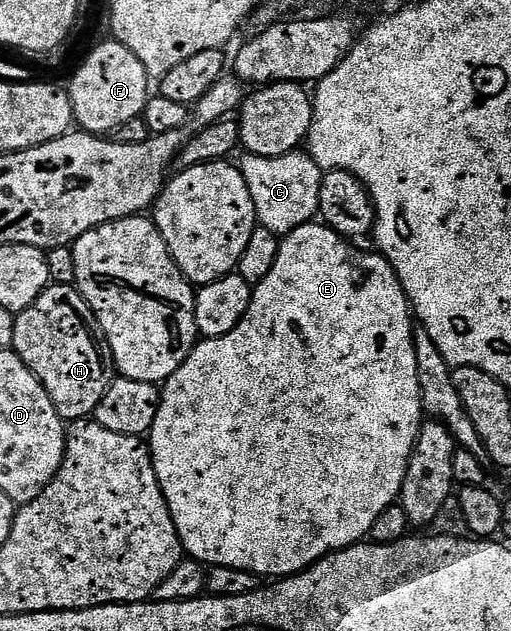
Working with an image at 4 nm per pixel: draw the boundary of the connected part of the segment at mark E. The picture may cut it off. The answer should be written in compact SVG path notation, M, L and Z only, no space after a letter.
M318 220L304 224L300 228L293 230L291 234L285 235L278 243L278 255L276 256L276 264L272 264L272 272L268 272L268 276L264 276L264 280L260 280L253 287L250 303L248 304L248 312L244 312L240 324L236 324L236 328L232 328L232 332L228 332L219 338L202 338L195 345L194 351L184 360L184 364L180 364L180 368L176 368L176 372L170 378L167 378L161 387L162 399L160 400L160 408L156 412L156 420L152 424L148 435L150 458L154 462L156 480L160 484L162 495L168 504L168 512L172 516L172 524L176 524L176 532L178 533L178 539L182 541L183 551L193 558L194 561L201 562L207 567L223 566L233 570L247 570L248 573L259 575L263 579L281 580L288 578L292 574L298 574L302 570L307 570L310 565L314 562L319 562L327 554L332 554L336 550L342 550L346 546L357 546L359 542L369 535L373 524L380 519L380 514L399 501L406 469L418 439L418 430L424 421L422 401L420 400L420 380L416 372L416 348L414 347L416 322L412 317L410 302L406 299L404 288L400 284L400 280L396 276L390 261L377 252L369 254L368 251L357 250L354 246L357 245L351 244L341 234L335 232L331 226L325 225Z

